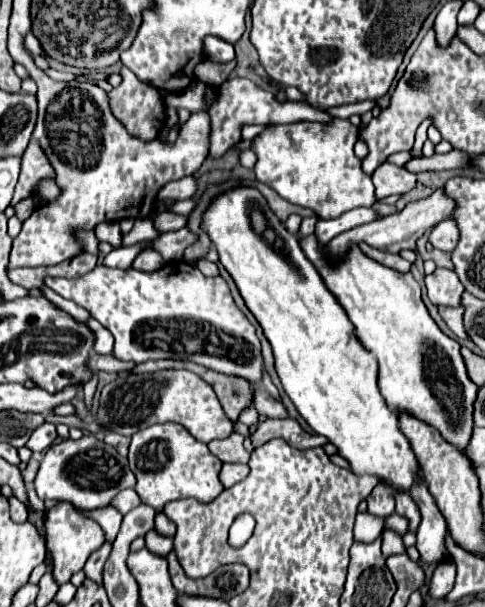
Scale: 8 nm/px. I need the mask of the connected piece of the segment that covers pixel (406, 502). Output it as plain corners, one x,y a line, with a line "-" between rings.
396,492
396,514
408,518
408,530
416,532
418,530
418,506
414,506
414,500
406,492

